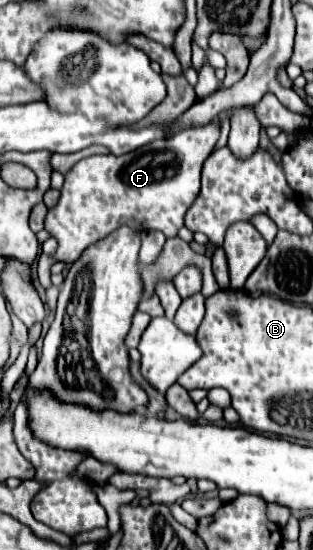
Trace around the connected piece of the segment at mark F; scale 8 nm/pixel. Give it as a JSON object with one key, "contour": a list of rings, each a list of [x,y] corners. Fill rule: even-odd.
{"contour":[[[227,109],[199,129],[185,129],[171,139],[157,139],[155,143],[147,143],[147,147],[139,147],[121,157],[105,154],[81,159],[65,175],[61,199],[49,209],[45,219],[45,229],[59,241],[59,249],[55,255],[39,257],[41,287],[51,287],[49,269],[53,263],[73,263],[87,245],[97,243],[121,225],[127,225],[133,231],[157,229],[165,237],[177,237],[187,209],[199,195],[201,167],[219,141],[221,121],[233,113],[235,109]]]}

